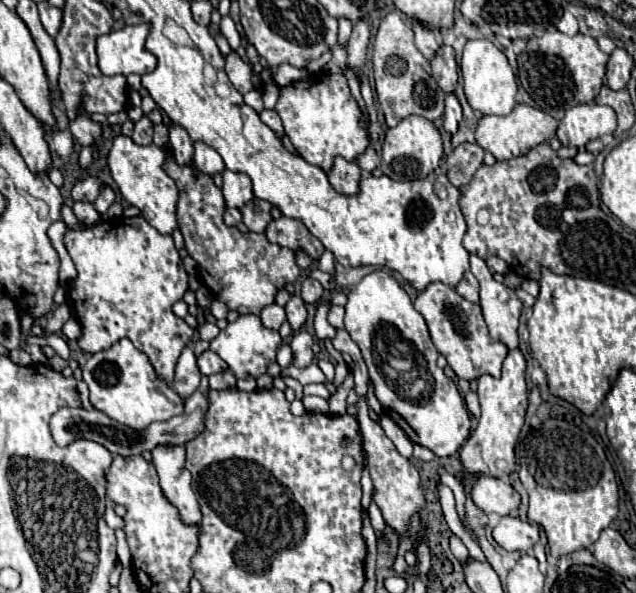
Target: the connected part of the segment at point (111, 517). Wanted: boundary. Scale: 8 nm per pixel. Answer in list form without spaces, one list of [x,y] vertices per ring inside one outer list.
[[[107,501],[104,514],[105,521],[110,528],[123,529],[125,525],[124,520],[115,513],[114,506],[115,504],[112,501]]]

